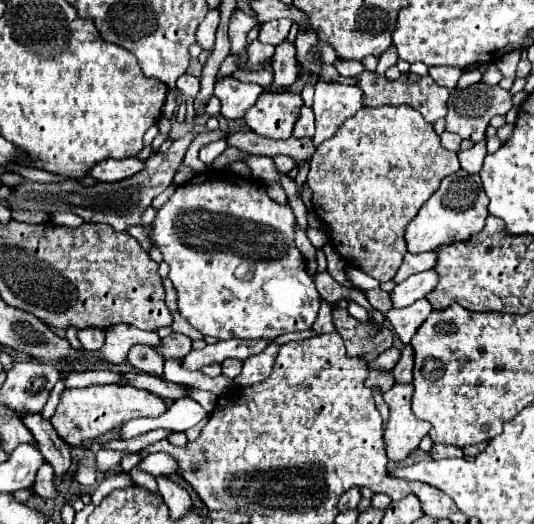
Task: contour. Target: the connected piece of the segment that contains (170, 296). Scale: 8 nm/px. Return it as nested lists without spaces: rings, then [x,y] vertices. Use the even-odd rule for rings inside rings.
[[[162,278],[164,284],[166,306],[174,312],[176,310],[176,290],[172,288],[172,282],[168,278]]]

